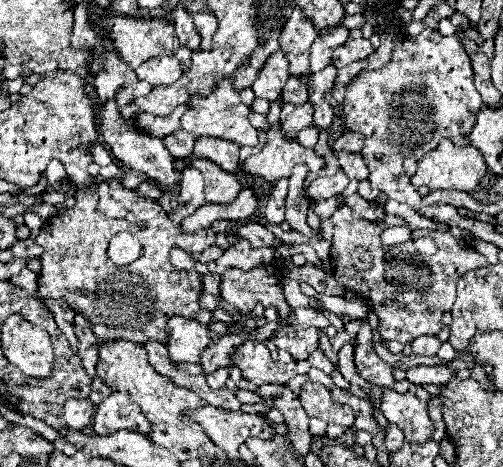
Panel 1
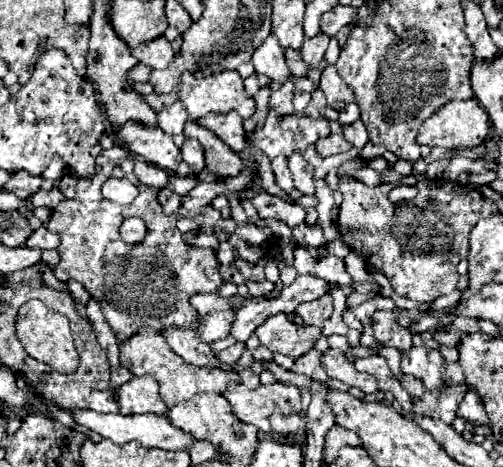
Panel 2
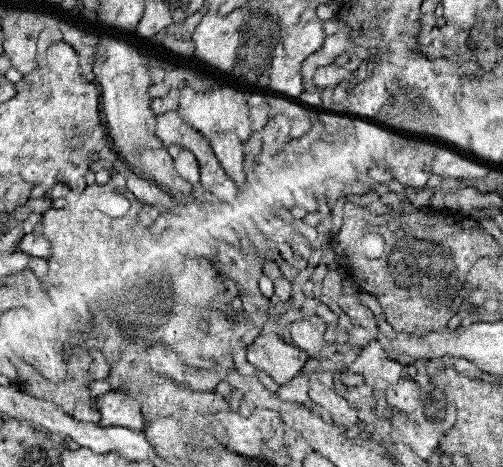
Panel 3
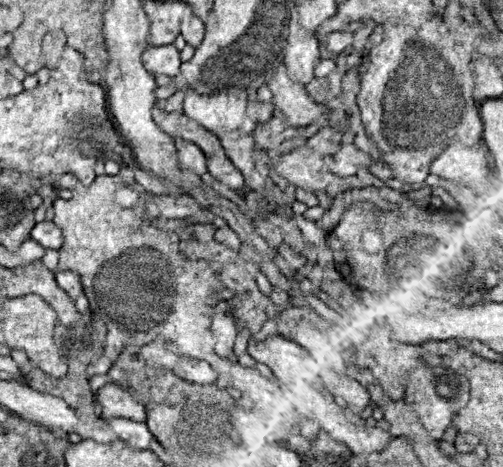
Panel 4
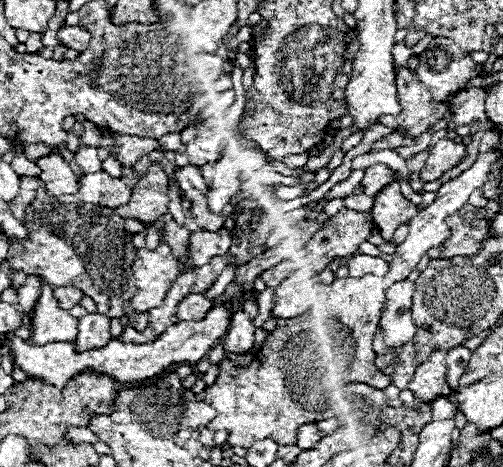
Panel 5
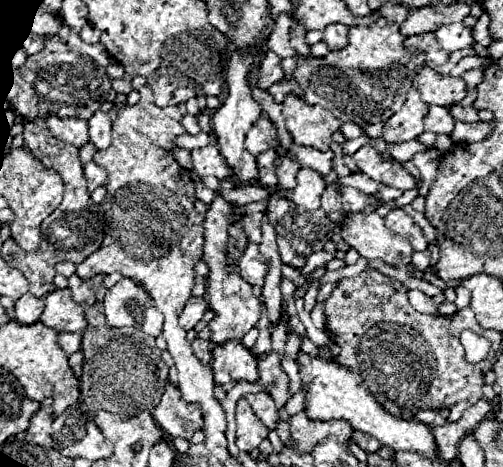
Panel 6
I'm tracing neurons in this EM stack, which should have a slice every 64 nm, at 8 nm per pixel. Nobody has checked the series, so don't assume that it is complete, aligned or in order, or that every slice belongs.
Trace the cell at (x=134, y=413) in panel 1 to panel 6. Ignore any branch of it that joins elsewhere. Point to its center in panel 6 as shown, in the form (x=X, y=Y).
(x=61, y=313)

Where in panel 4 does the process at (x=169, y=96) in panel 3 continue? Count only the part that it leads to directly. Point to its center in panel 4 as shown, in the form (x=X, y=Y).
(x=176, y=103)

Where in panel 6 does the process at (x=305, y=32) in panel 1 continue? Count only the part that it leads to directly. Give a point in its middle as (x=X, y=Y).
(x=408, y=123)

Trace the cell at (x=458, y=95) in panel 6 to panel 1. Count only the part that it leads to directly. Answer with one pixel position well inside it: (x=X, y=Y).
(x=322, y=8)

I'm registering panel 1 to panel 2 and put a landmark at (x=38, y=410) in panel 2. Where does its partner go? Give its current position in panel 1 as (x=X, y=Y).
(x=13, y=420)

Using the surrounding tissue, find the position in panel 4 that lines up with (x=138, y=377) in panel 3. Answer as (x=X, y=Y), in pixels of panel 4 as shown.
(x=140, y=369)

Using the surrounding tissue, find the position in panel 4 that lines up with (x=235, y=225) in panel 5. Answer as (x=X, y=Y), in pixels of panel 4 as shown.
(x=275, y=195)

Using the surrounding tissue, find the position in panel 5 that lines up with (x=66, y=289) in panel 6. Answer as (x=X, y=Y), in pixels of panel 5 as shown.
(x=413, y=388)

